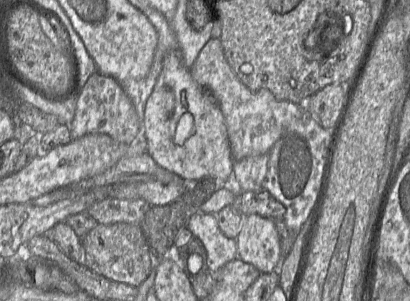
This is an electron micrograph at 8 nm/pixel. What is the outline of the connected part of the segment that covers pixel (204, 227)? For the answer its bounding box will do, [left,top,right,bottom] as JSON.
[186,212,237,273]

